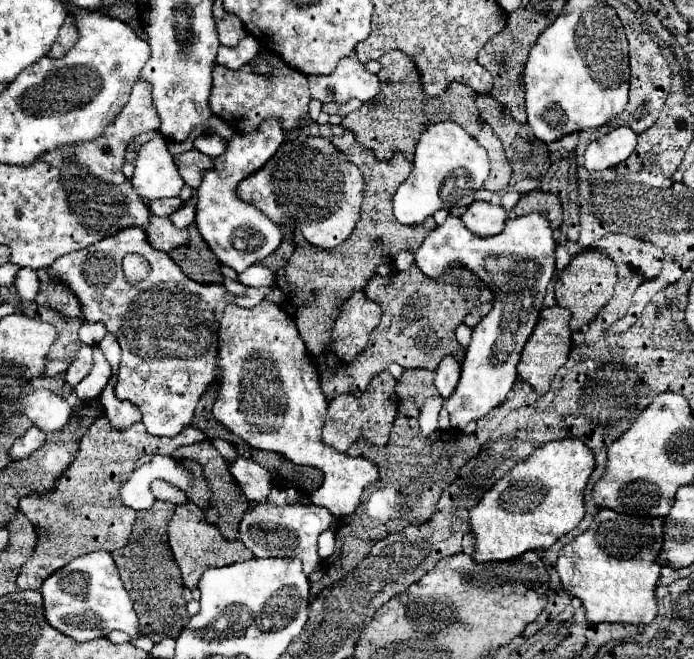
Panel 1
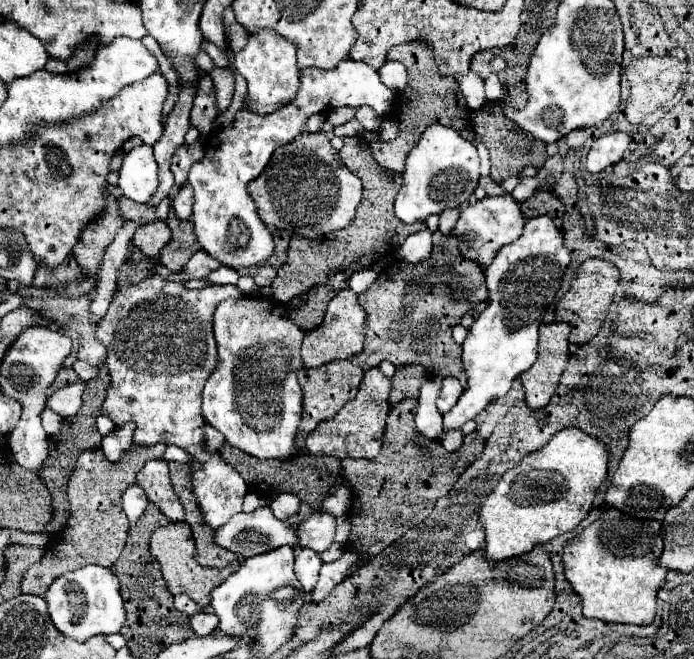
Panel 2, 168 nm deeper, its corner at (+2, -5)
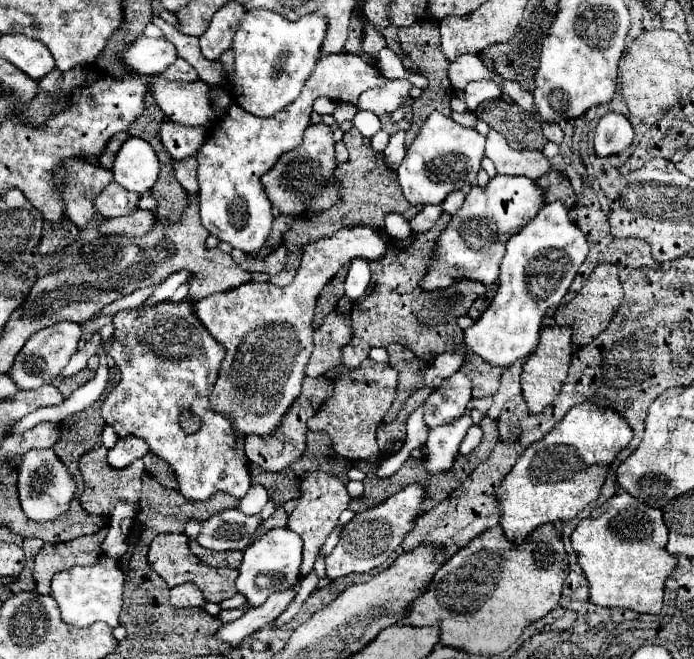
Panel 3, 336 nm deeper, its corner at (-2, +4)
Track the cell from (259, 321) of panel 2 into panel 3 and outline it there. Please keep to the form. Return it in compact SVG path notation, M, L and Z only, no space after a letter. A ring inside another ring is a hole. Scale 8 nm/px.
M370 227L340 229L334 237L326 237L304 247L302 263L290 285L276 287L272 283L246 283L240 285L238 289L230 289L230 293L214 293L214 297L206 297L198 301L196 315L210 331L210 335L226 349L226 357L222 361L218 381L212 389L212 401L210 401L212 409L226 415L228 421L232 421L234 429L238 429L244 435L268 437L270 433L274 433L274 427L278 429L282 415L288 413L290 405L298 399L298 393L302 391L302 381L306 377L304 367L314 347L312 317L314 317L318 293L346 263L350 263L356 257L374 261L382 257L382 253L386 253L386 245L388 245L386 237L382 237L378 231Z

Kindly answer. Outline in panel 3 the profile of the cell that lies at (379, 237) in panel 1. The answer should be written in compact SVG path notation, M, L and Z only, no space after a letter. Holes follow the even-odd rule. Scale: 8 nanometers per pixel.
M352 127L350 131L344 133L342 139L348 147L350 159L342 165L338 165L338 171L334 173L334 177L338 177L338 181L342 183L342 197L340 201L330 209L330 211L322 211L322 213L310 213L310 215L300 215L294 219L292 227L284 233L284 247L288 249L288 259L286 265L280 273L270 277L270 283L284 287L294 279L294 273L300 265L300 257L302 257L302 249L308 243L332 237L334 233L338 233L342 227L358 227L358 225L366 225L374 231L384 231L384 219L390 213L398 213L402 215L406 221L410 221L422 207L412 207L408 205L408 201L402 195L402 189L398 185L398 177L396 171L390 169L384 163L382 153L376 153L370 145L370 139L362 137L360 131L356 127Z

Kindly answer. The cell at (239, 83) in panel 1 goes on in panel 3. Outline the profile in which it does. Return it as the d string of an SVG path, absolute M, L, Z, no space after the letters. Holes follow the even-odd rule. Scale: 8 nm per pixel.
M164 81L154 83L154 99L174 123L180 125L202 125L208 127L214 121L210 105L210 85L198 81Z

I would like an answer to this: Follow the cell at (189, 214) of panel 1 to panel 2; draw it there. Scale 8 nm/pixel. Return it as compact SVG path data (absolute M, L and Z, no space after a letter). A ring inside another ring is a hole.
M188 182L184 186L180 186L176 194L172 194L172 208L178 214L178 218L182 218L182 220L190 218L192 202L194 202L194 192Z

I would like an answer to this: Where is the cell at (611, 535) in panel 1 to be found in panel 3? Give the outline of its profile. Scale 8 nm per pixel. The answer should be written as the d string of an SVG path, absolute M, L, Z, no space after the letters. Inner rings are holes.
M620 493L582 519L570 539L588 579L592 603L636 613L660 613L664 581L678 561L676 555L666 553L668 529L660 509L642 505L628 493Z

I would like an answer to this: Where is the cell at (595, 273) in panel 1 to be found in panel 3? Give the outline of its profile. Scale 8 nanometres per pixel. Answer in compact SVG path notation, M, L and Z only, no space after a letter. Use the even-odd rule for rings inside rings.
M600 263L598 267L594 267L590 277L586 279L582 291L576 293L576 297L570 303L556 309L556 313L554 313L556 325L570 325L572 327L572 341L580 347L588 345L596 335L600 335L608 327L622 297L624 297L624 293L622 293L622 285L618 279L618 265Z

